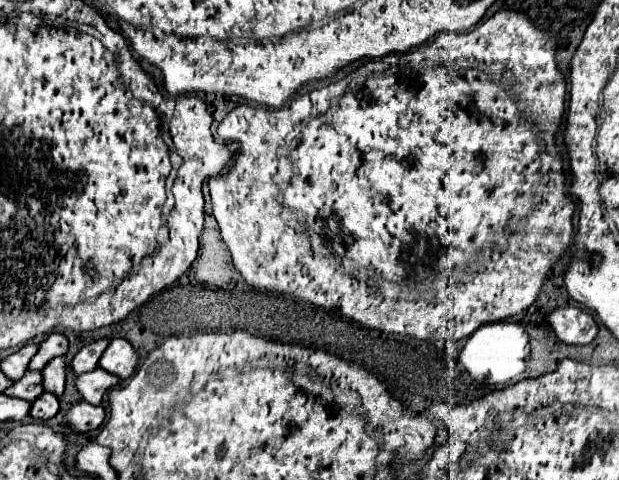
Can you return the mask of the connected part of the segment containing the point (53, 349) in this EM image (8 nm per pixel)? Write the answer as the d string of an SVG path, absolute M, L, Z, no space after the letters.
M58 331L50 333L50 335L38 345L38 353L32 357L28 369L38 369L38 371L44 369L44 365L46 365L50 359L54 359L54 357L58 357L58 355L64 355L66 349L68 349L68 339L66 339L62 333L58 333Z

